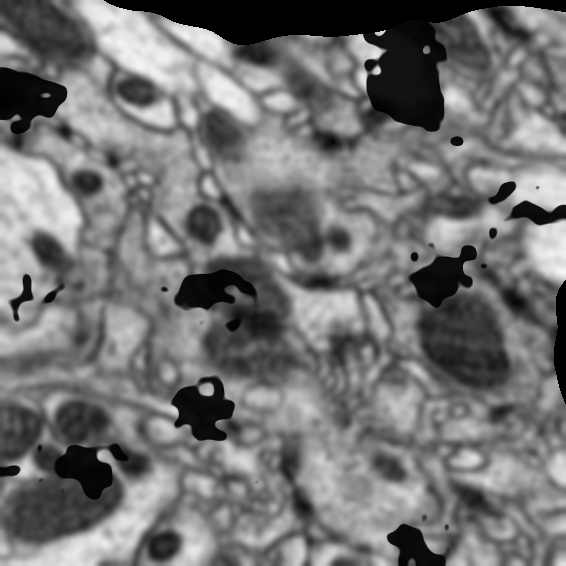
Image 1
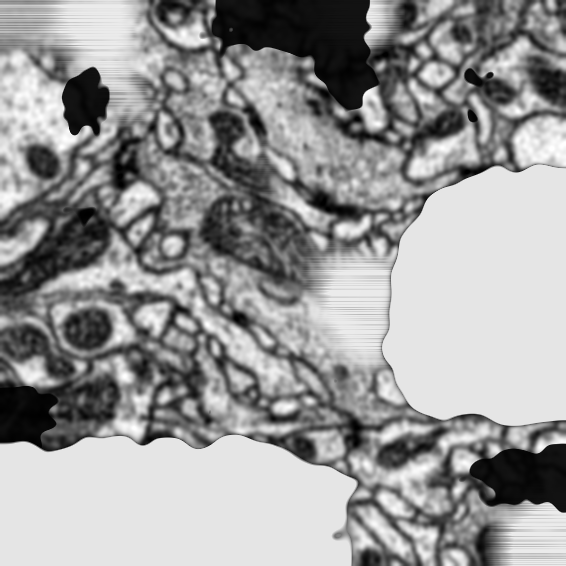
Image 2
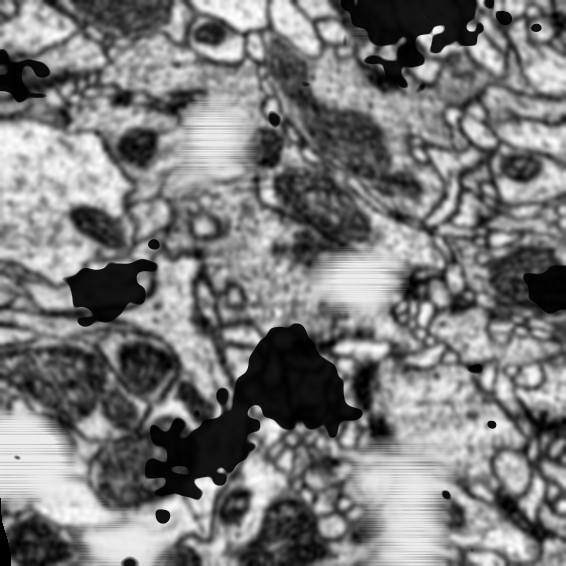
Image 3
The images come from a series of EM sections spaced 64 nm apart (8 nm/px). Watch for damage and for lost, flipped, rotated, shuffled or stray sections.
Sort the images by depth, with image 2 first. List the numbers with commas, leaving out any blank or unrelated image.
2, 1, 3

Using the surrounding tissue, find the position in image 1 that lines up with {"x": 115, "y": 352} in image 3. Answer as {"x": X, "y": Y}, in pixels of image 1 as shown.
{"x": 52, "y": 408}

